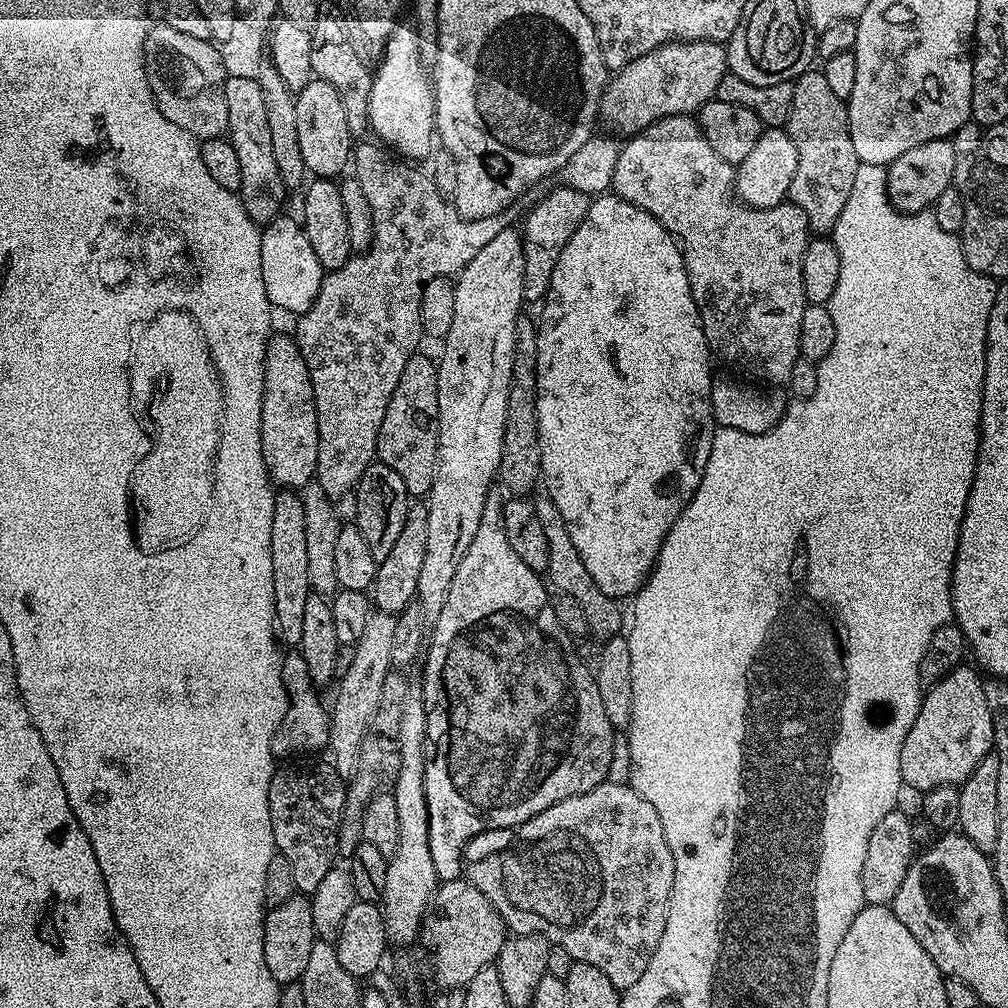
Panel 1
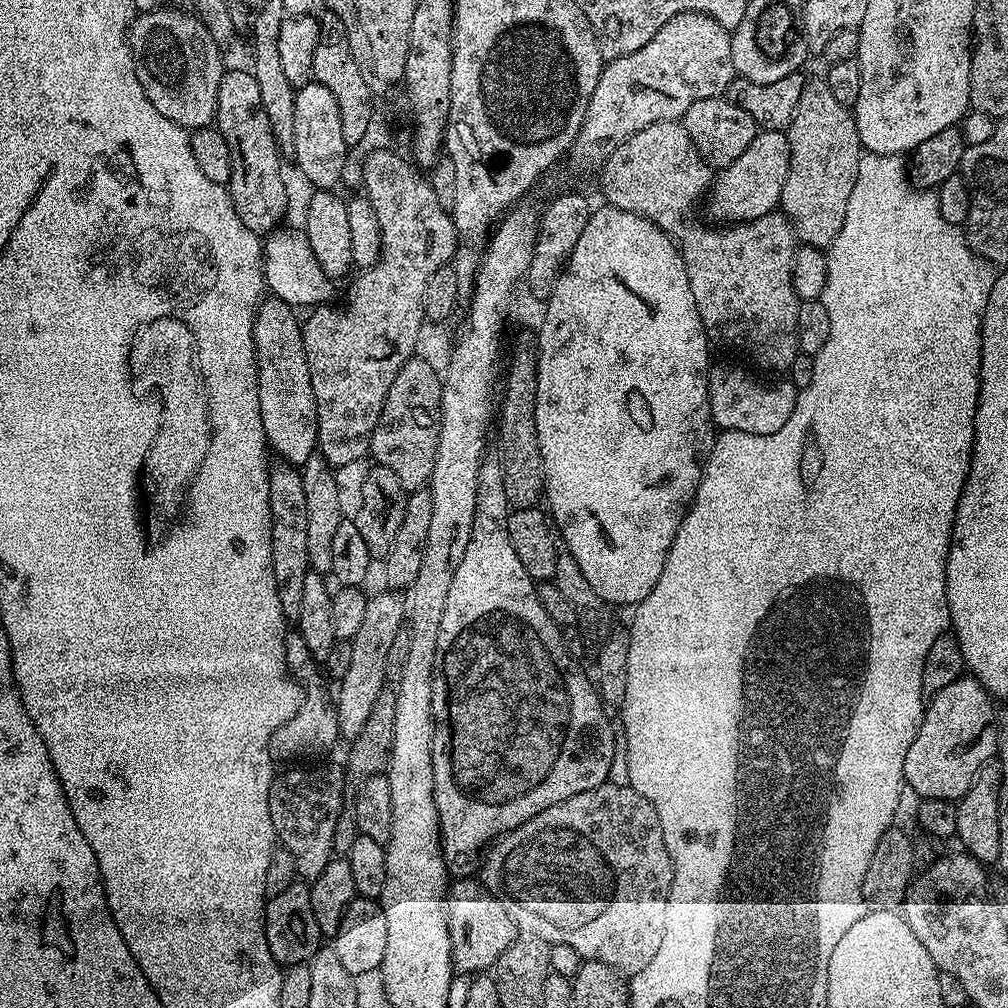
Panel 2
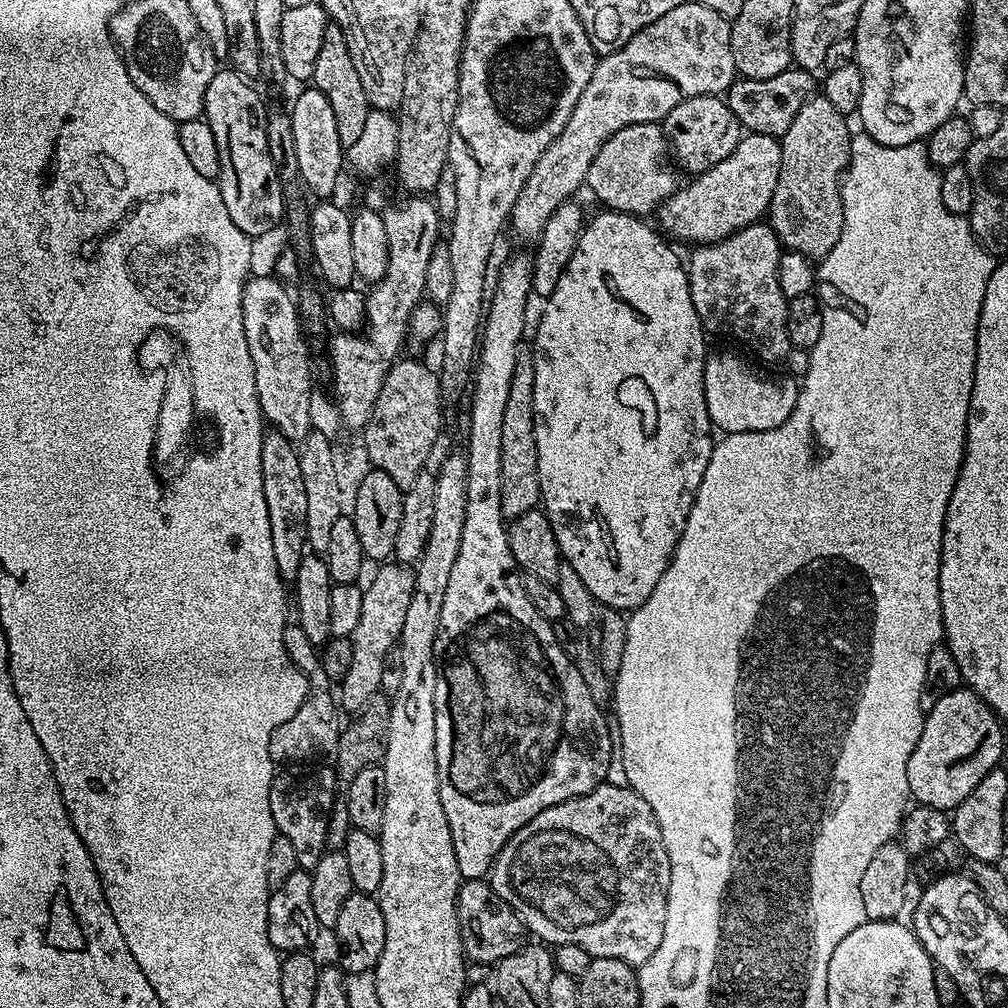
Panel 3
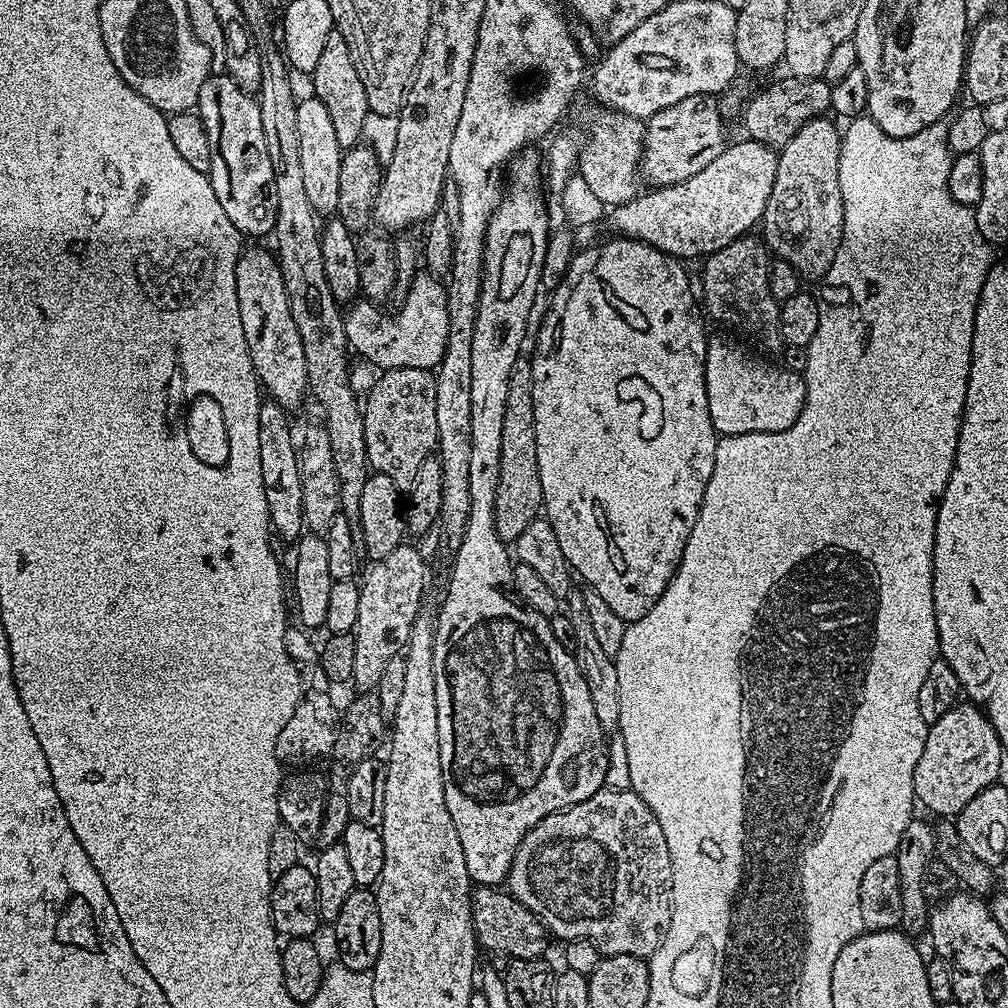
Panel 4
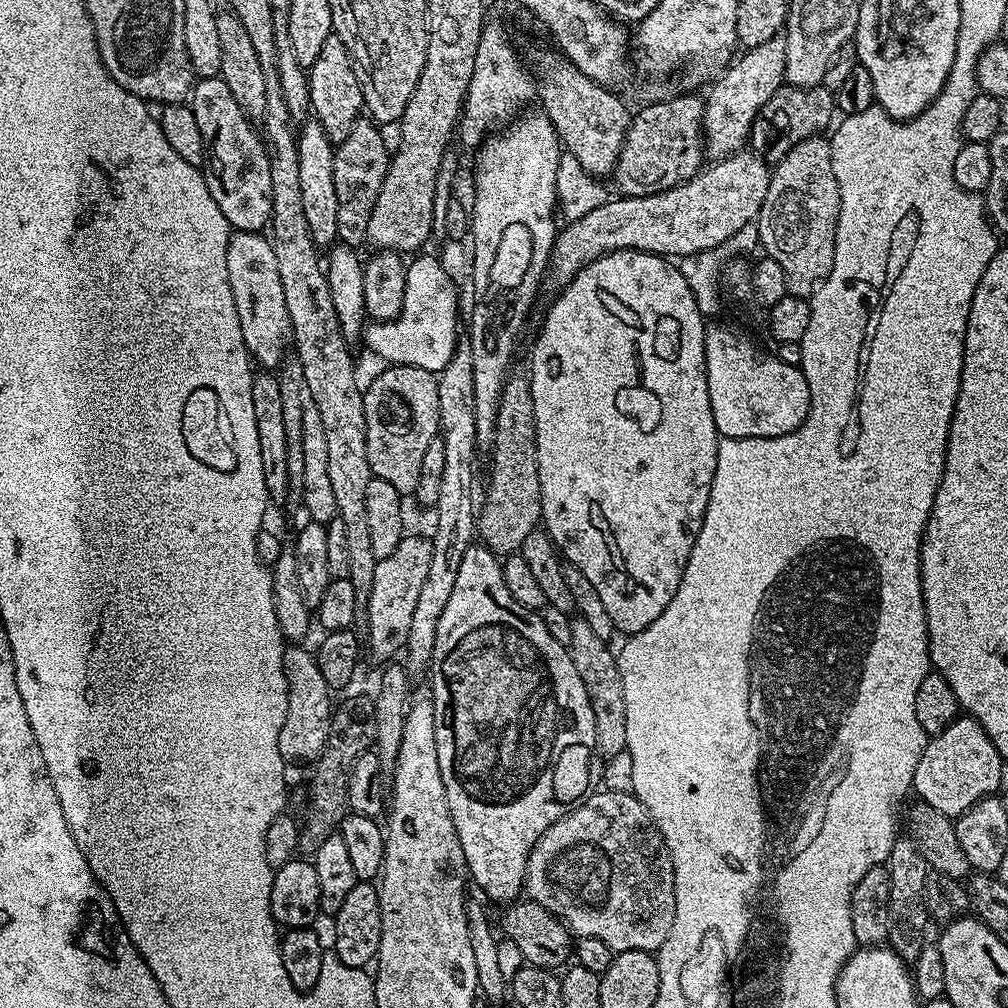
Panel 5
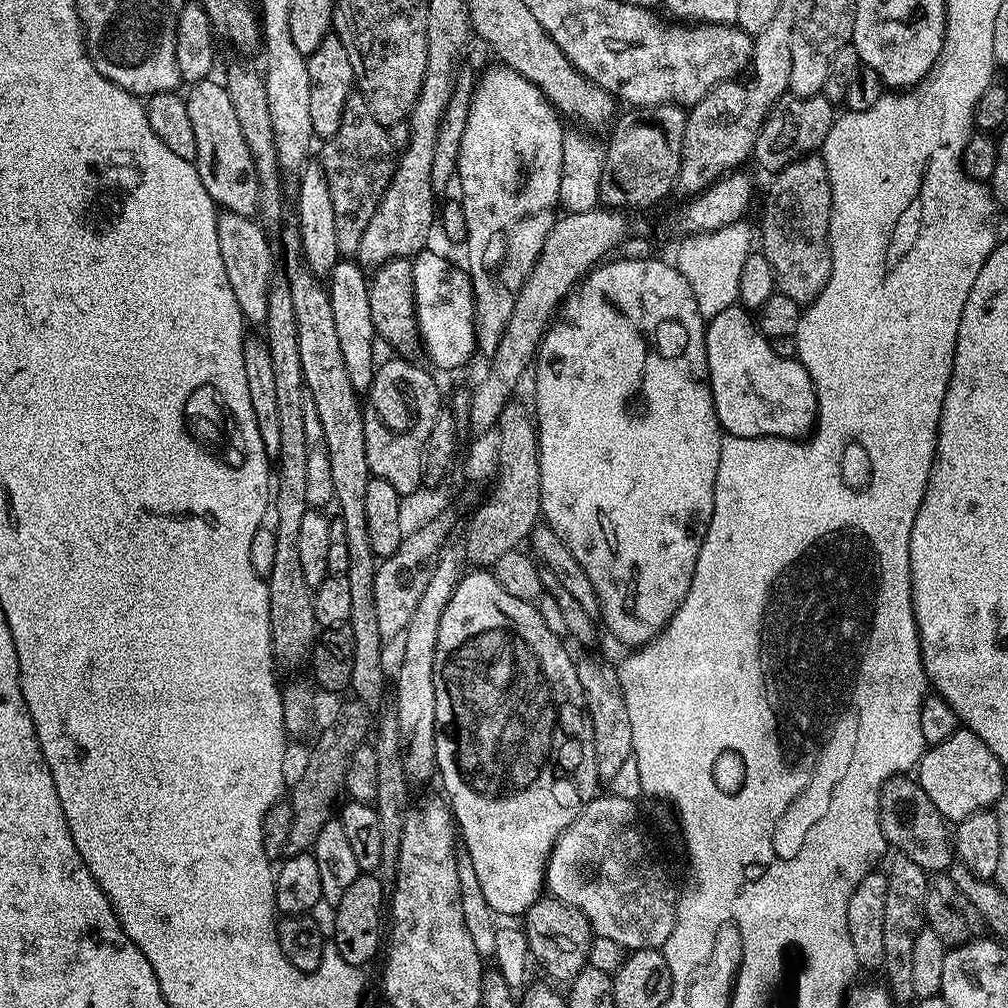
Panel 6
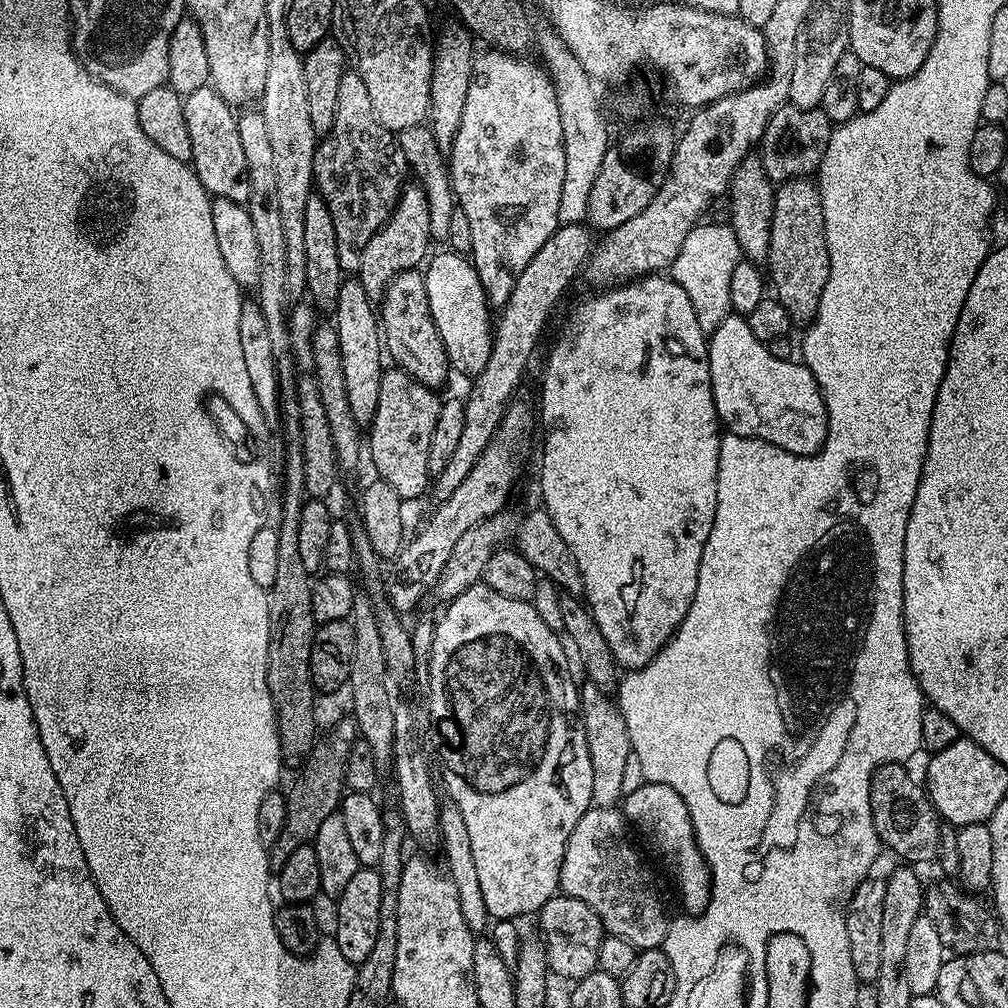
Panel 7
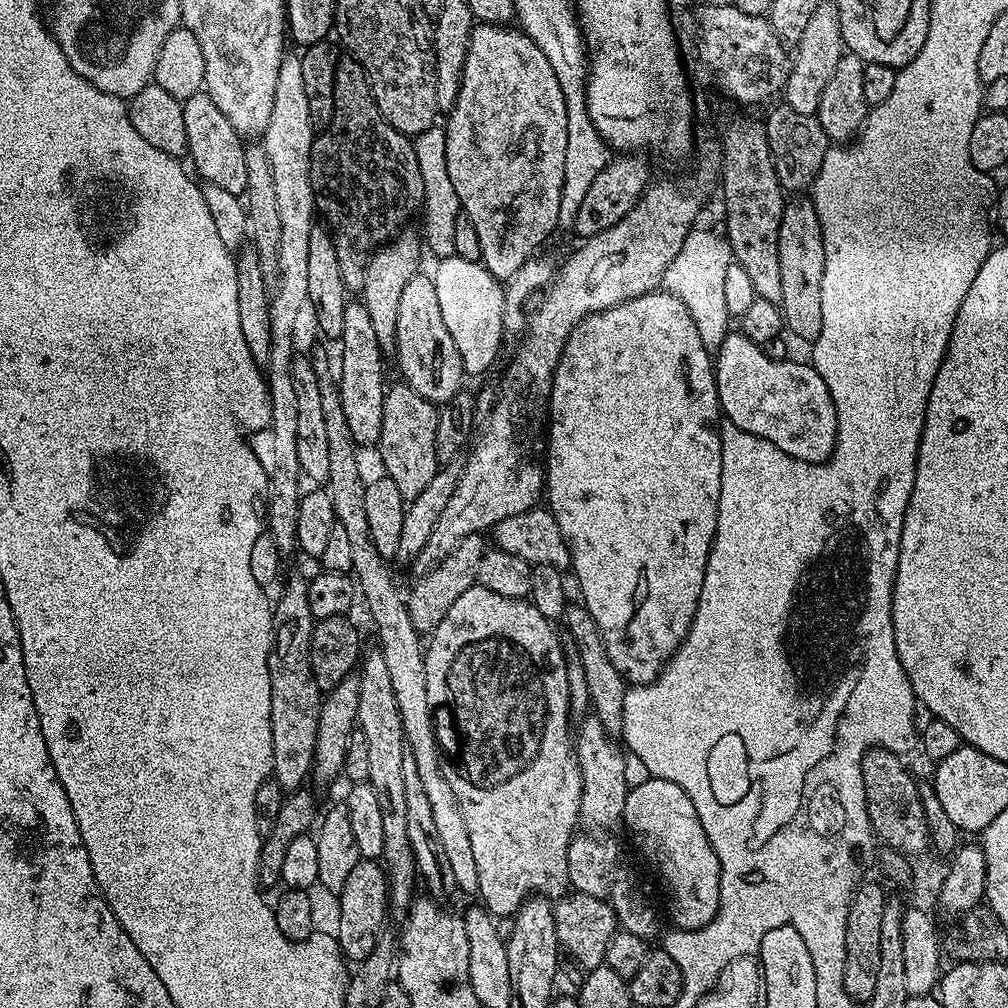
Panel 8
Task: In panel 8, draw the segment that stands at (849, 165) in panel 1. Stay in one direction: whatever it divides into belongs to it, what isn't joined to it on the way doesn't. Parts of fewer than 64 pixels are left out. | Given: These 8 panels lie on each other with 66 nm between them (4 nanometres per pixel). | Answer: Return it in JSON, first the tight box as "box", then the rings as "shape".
{"box":[778,198,826,342],"shape":[[[792,198],[785,203],[782,226],[778,226],[778,262],[782,269],[782,298],[780,311],[784,313],[787,331],[807,342],[815,341],[822,330],[822,274],[826,270],[826,250],[822,246],[822,226],[811,199]]]}

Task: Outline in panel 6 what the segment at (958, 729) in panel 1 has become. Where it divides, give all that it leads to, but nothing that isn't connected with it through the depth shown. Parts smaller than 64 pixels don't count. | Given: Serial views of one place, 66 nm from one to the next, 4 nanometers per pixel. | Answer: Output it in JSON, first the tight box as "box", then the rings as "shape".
{"box":[918,727,1006,822],"shape":[[[965,727],[950,734],[946,742],[931,745],[919,762],[919,772],[918,783],[922,790],[926,790],[926,798],[938,806],[949,822],[959,822],[970,814],[991,809],[1006,791],[1006,769],[998,762],[994,750],[990,750],[990,746],[986,746],[978,734]]]}

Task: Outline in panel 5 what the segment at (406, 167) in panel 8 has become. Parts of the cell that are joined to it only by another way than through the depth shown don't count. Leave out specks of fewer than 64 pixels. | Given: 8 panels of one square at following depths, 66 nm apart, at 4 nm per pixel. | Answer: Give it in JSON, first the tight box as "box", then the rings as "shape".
{"box":[334,118,390,246],"shape":[[[368,118],[357,120],[346,142],[335,145],[335,150],[334,190],[338,190],[338,240],[342,244],[360,246],[366,240],[378,190],[382,190],[382,182],[386,182],[390,154],[382,142],[379,127]]]}

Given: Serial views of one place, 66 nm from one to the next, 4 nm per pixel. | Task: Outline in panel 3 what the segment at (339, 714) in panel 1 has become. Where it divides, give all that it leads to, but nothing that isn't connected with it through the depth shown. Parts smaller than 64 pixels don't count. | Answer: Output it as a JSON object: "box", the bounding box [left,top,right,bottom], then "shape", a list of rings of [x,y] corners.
{"box":[338,562,416,714],"shape":[[[384,562],[377,568],[380,569],[377,570],[376,577],[364,588],[362,618],[358,618],[358,626],[350,637],[352,642],[350,670],[346,670],[344,679],[338,684],[339,707],[349,714],[361,712],[370,702],[370,698],[380,692],[384,659],[390,649],[397,647],[402,634],[402,621],[405,620],[406,609],[410,606],[410,594],[414,590],[416,573],[409,565]]]}

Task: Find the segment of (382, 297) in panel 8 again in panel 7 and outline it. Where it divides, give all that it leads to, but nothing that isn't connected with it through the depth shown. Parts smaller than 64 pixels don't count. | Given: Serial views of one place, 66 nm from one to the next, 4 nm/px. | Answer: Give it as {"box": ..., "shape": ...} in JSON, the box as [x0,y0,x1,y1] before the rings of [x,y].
{"box":[358,183,431,302],"shape":[[[409,183],[397,198],[387,222],[373,234],[370,242],[366,242],[366,246],[360,252],[358,279],[362,286],[366,286],[366,294],[370,294],[374,302],[379,301],[394,277],[411,268],[420,268],[429,255],[428,244],[430,245],[431,240],[428,199],[419,183]]]}

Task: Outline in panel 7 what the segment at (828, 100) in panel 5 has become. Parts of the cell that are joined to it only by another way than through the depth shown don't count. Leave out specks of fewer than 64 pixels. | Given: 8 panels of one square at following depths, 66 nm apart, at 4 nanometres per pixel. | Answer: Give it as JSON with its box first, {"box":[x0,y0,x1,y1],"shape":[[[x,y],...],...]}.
{"box":[758,102,832,182],"shape":[[[790,102],[782,105],[764,128],[764,137],[758,145],[758,155],[768,177],[773,182],[811,177],[819,169],[822,154],[826,154],[832,130],[823,108],[795,108]]]}

